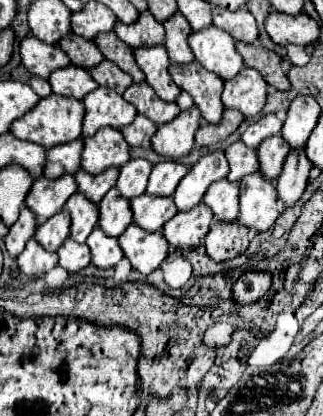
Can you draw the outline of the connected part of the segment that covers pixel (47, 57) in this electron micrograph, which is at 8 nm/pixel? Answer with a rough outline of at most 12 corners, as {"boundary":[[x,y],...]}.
{"boundary":[[35,36],[19,42],[23,66],[47,80],[65,68],[67,54],[59,46],[43,44]]}

